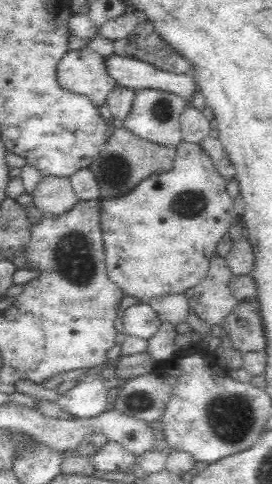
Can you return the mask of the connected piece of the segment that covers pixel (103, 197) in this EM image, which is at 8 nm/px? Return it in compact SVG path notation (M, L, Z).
M125 126L116 128L107 139L100 155L89 165L98 182L97 198L101 202L106 202L128 195L141 181L151 175L172 171L176 156L177 147L161 146L140 139Z

